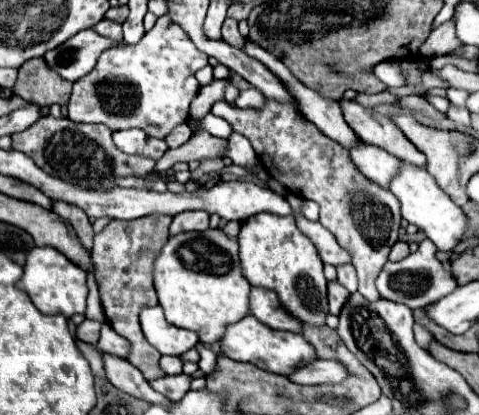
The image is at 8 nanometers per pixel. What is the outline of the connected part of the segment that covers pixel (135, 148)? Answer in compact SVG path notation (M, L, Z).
M141 129L117 131L117 133L113 133L113 141L127 155L143 155L143 157L151 157L155 161L169 149L169 145L165 141L153 139L147 133L143 133Z

